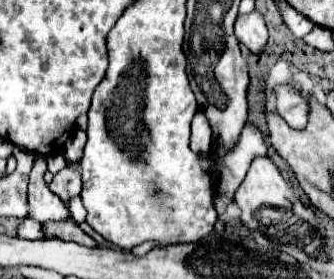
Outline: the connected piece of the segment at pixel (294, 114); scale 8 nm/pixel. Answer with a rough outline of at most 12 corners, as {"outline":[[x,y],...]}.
{"outline":[[291,86],[275,88],[275,108],[291,128],[307,124],[307,100]]}

